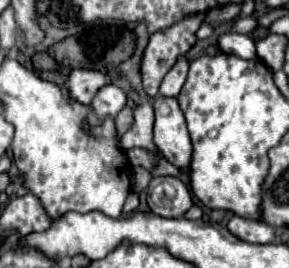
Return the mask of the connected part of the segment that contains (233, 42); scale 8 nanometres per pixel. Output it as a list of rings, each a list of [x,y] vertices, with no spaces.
[[[230,32],[230,34],[222,34],[218,40],[216,40],[216,46],[220,48],[220,52],[226,52],[226,54],[234,54],[238,58],[254,58],[256,56],[256,50],[254,50],[254,42],[250,36],[246,34],[236,34],[236,32]]]

